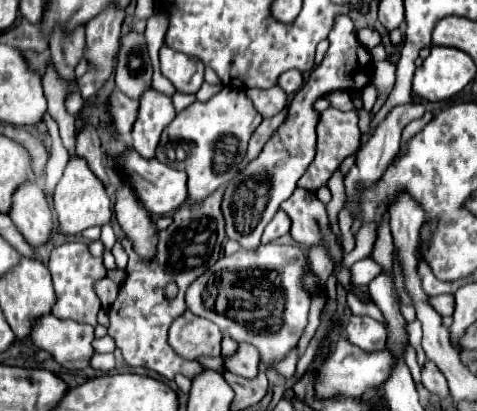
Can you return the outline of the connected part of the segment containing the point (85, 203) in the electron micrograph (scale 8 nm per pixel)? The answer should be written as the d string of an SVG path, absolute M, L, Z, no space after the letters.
M77 156L67 164L67 168L63 172L63 178L55 186L53 208L57 212L59 234L67 234L67 236L81 234L89 226L103 226L113 216L111 200L109 200L109 196L105 192L103 182L89 170L87 162L81 160L81 158L77 158Z

